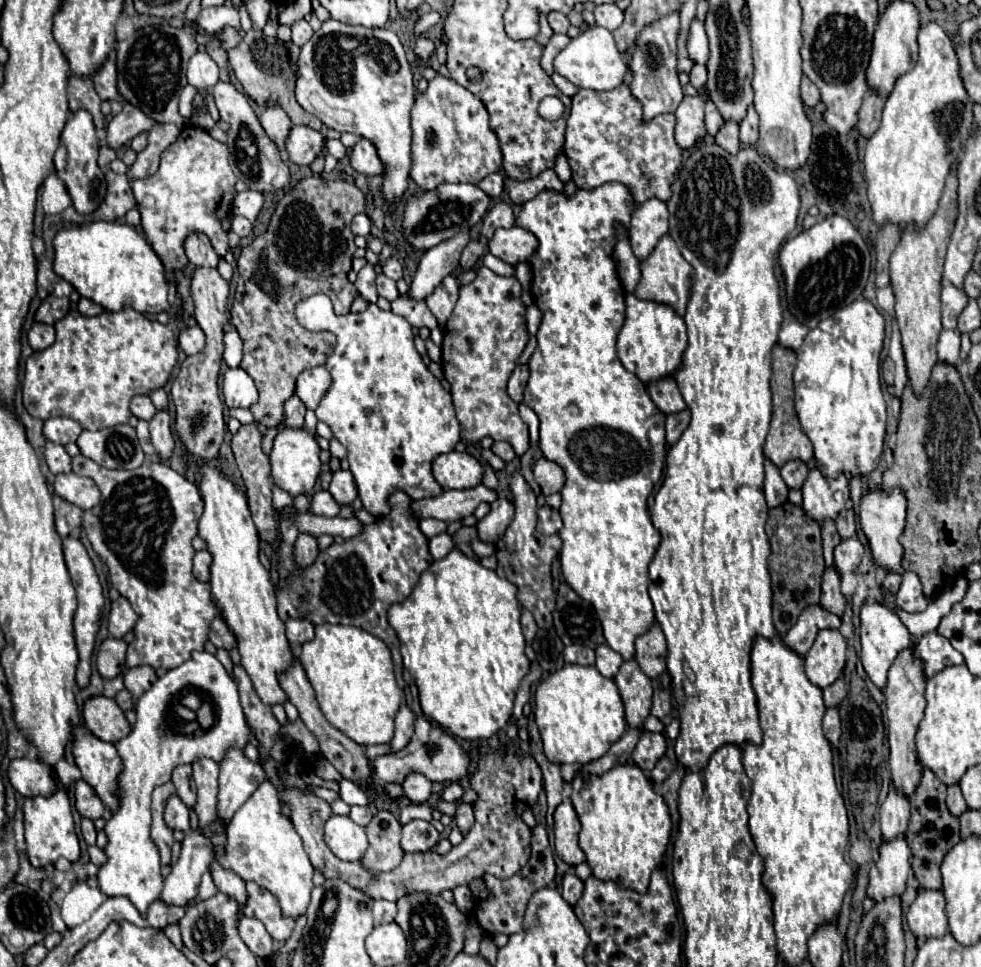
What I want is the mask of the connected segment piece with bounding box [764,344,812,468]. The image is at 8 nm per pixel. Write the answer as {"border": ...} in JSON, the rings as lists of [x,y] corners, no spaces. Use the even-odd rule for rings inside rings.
{"border":[[[776,344],[774,350],[772,350],[772,370],[774,372],[772,372],[772,380],[770,380],[774,408],[772,408],[770,432],[768,432],[766,442],[764,442],[764,456],[768,460],[772,460],[778,468],[782,468],[792,458],[798,458],[798,460],[804,460],[804,462],[808,462],[812,458],[812,442],[804,434],[804,430],[800,426],[800,420],[796,416],[796,410],[794,410],[794,384],[792,384],[794,366],[796,366],[796,352]]]}

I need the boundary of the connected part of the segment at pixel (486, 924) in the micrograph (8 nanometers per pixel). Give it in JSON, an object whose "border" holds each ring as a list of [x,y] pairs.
{"border":[[[536,826],[532,830],[532,840],[530,840],[530,848],[532,848],[532,854],[530,854],[530,860],[526,862],[526,866],[516,872],[514,876],[510,876],[508,880],[500,880],[496,876],[490,876],[486,874],[484,876],[484,882],[488,886],[488,890],[492,892],[492,898],[490,900],[478,900],[474,910],[472,910],[472,916],[478,920],[478,924],[482,926],[484,932],[488,934],[514,934],[514,932],[520,932],[522,930],[522,920],[524,920],[524,910],[526,910],[526,902],[528,898],[544,888],[544,886],[552,886],[554,884],[554,874],[556,874],[556,864],[554,864],[554,856],[552,856],[552,850],[550,850],[550,844],[548,844],[548,832],[544,826]]]}

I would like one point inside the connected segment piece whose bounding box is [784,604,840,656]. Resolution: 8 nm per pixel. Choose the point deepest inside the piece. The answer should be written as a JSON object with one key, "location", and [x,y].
{"location":[813,619]}

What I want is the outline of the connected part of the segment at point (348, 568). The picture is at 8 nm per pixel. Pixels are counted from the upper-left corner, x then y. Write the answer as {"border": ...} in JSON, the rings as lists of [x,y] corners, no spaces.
{"border":[[[396,492],[390,496],[390,514],[378,518],[376,524],[364,526],[364,532],[356,538],[348,538],[344,542],[332,544],[324,552],[318,554],[316,562],[310,568],[296,570],[292,560],[294,540],[298,536],[298,528],[294,524],[296,508],[286,506],[280,510],[280,590],[276,594],[278,600],[278,616],[286,622],[288,618],[306,618],[314,624],[352,624],[358,626],[376,638],[384,640],[384,644],[392,652],[394,671],[398,685],[406,688],[403,678],[404,666],[400,654],[400,642],[396,632],[386,620],[386,612],[394,602],[402,602],[410,596],[412,588],[418,584],[420,574],[430,566],[432,556],[428,550],[428,538],[418,528],[418,518],[410,512],[410,498],[404,492]]]}

